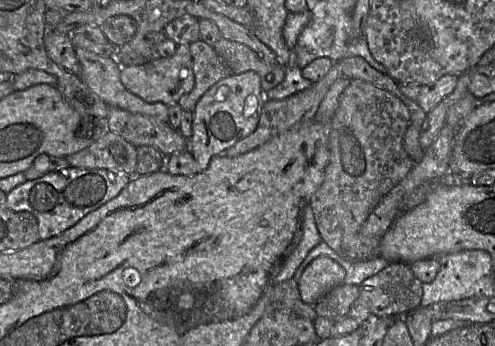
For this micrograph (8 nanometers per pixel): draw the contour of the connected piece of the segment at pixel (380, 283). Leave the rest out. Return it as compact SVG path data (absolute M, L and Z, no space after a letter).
M393 262L376 275L362 282L357 300L361 300L361 303L370 311L371 316L397 318L421 307L422 297L422 282L411 271L409 264Z

